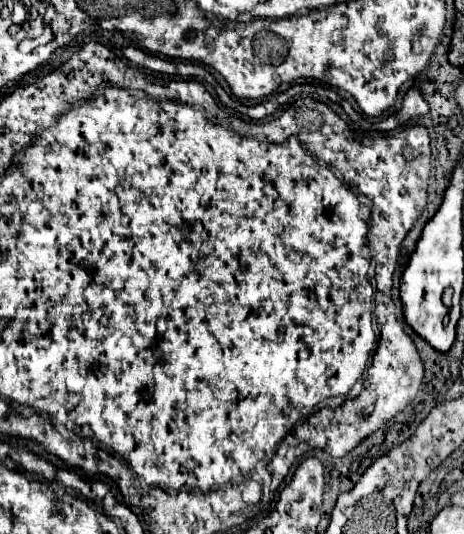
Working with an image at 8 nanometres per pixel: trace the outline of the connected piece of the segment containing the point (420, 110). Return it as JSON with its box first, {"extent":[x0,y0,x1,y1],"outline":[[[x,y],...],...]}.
{"extent":[399,90,429,122],"outline":[[[409,90],[405,94],[405,100],[403,100],[403,106],[399,110],[399,118],[403,122],[407,120],[413,120],[413,118],[419,118],[419,116],[425,116],[429,112],[429,106],[427,102],[423,100],[423,96],[419,94],[419,90]]]}

